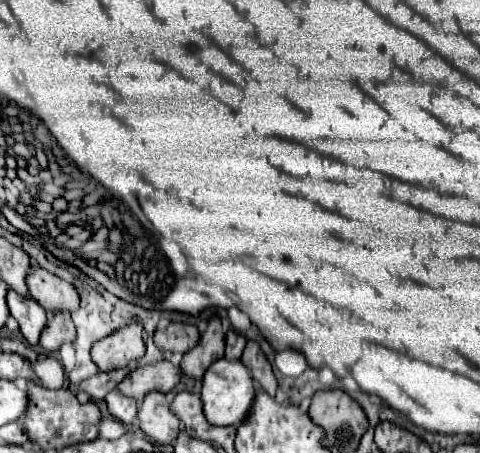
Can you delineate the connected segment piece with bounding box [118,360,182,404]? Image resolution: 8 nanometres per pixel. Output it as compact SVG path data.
M168 360L150 364L150 366L140 366L134 368L126 374L126 378L118 384L118 390L134 400L138 404L150 390L160 390L160 392L170 392L182 378L182 370L174 366Z

